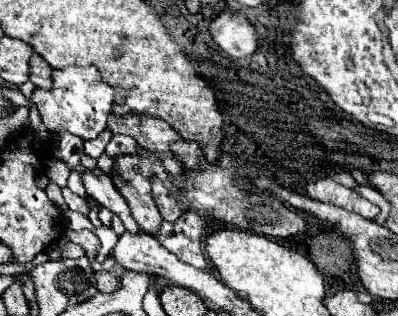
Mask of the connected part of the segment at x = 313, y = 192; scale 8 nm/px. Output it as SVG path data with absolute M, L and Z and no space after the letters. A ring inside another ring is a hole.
M322 178L322 180L310 182L306 186L306 192L314 200L346 208L346 210L356 212L356 214L360 214L364 218L370 218L370 220L374 220L380 214L380 208L376 204L362 198L356 190L344 188L340 182L332 180L332 178Z

